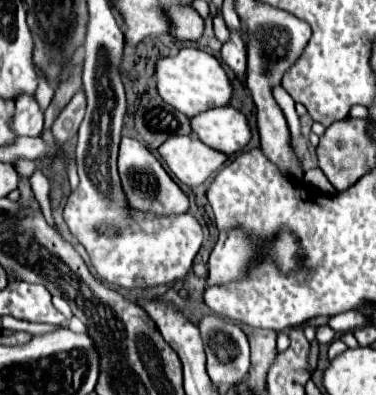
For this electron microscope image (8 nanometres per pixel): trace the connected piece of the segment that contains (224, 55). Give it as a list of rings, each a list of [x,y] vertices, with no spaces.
[[[231,33],[231,41],[221,47],[221,59],[235,73],[237,79],[243,79],[243,73],[247,69],[247,51],[243,41],[239,41],[235,33]]]

